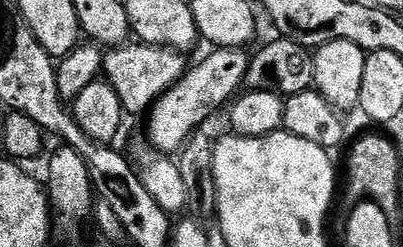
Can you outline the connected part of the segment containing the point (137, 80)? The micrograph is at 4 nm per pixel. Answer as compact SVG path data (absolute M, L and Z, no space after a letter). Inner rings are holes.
M129 41L104 51L103 78L118 93L125 112L129 116L143 116L156 100L161 99L186 70L185 56L168 47L151 47L139 41Z

